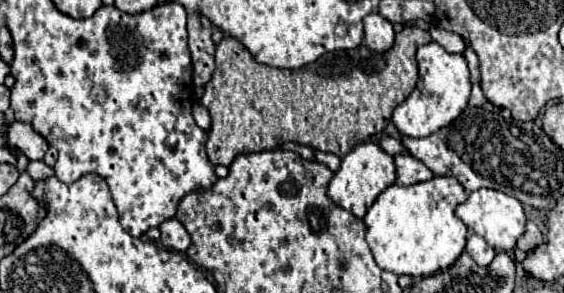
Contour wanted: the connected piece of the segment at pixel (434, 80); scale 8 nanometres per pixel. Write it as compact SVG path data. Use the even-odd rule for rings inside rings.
M434 40L418 48L416 60L418 60L418 74L420 74L418 84L414 92L404 100L404 104L400 104L394 110L392 122L404 136L424 138L448 126L468 106L470 72L468 72L466 58L462 54L450 54Z

